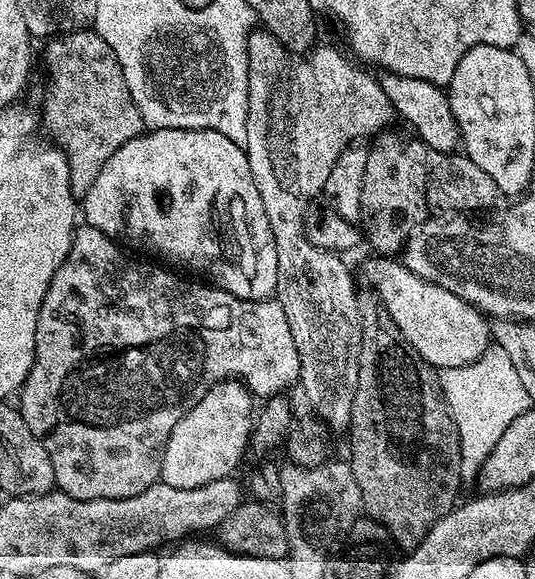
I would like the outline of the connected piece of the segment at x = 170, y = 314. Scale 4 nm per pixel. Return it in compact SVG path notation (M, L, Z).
M84 224L76 231L70 244L70 252L66 260L54 272L54 280L50 280L50 288L46 288L46 296L42 300L42 308L38 312L36 325L36 347L30 372L24 385L18 391L18 409L26 420L26 424L40 439L50 456L50 464L54 468L56 486L63 493L78 500L122 500L130 496L138 496L146 492L146 488L155 486L160 481L162 460L166 452L166 444L170 440L170 432L174 432L174 424L186 416L220 382L243 380L249 391L257 399L267 400L273 396L283 395L284 390L294 387L300 381L300 357L298 348L294 348L294 336L290 332L290 320L281 308L279 301L242 300L230 292L221 290L215 284L203 286L200 282L191 282L188 278L179 278L167 265L155 266L152 262L143 262L140 258L131 258L116 239L98 232L98 228Z

